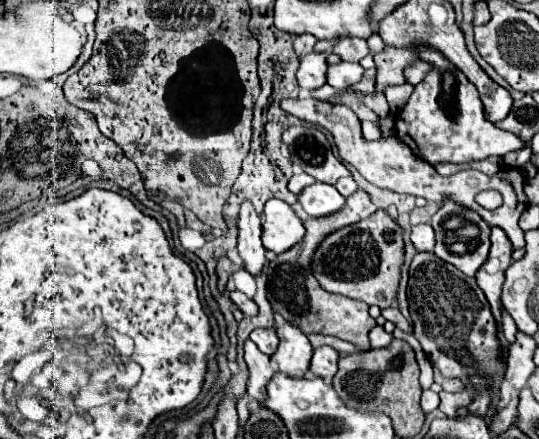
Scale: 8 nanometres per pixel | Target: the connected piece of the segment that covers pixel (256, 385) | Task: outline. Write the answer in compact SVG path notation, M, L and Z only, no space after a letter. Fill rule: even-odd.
M246 339L244 361L248 365L248 395L256 401L266 399L266 383L270 381L270 375L274 375L270 357L260 353L258 347L254 347L254 343Z

